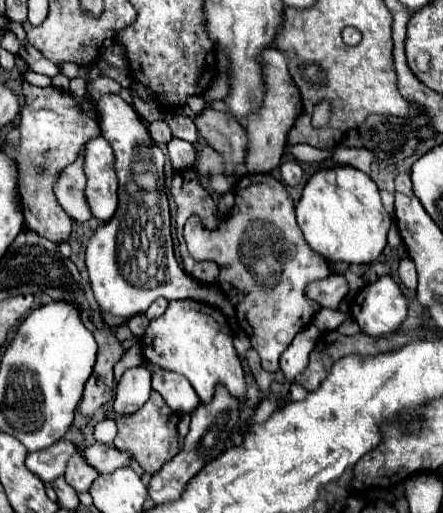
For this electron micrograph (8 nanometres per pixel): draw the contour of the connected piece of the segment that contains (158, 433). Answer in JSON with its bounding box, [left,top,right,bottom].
[106,391,178,475]

